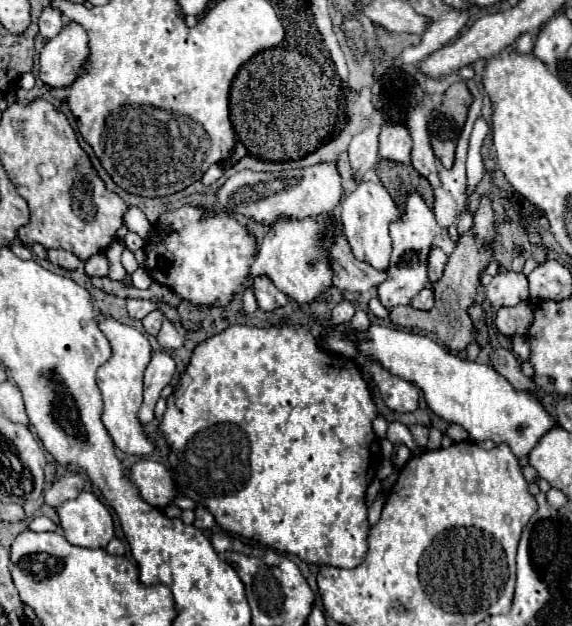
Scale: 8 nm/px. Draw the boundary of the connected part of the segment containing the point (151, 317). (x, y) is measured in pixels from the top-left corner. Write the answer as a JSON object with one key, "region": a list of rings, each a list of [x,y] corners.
{"region":[[[159,311],[149,313],[149,315],[143,319],[145,333],[149,333],[149,335],[157,335],[157,333],[159,333],[159,329],[161,329],[161,321],[163,321],[163,319],[165,319],[165,317],[163,317]]]}

